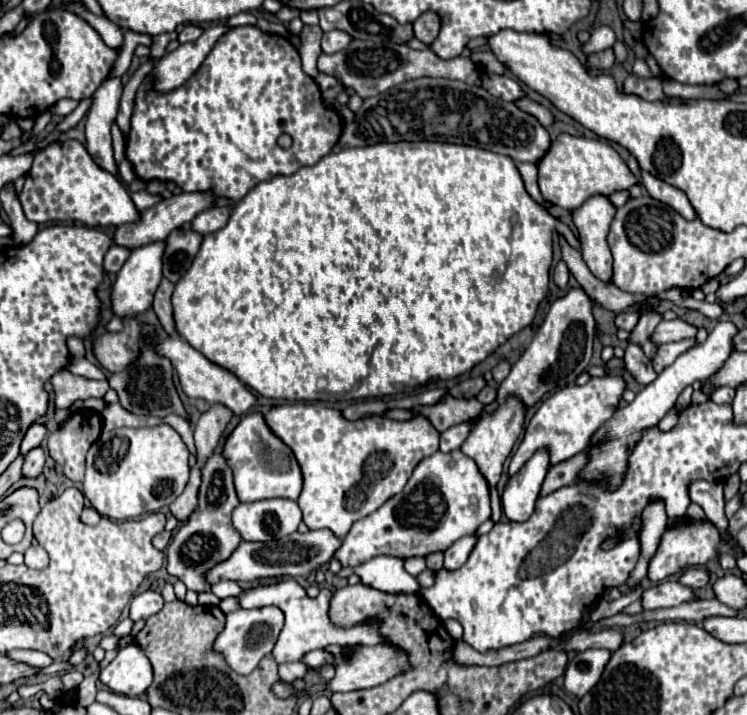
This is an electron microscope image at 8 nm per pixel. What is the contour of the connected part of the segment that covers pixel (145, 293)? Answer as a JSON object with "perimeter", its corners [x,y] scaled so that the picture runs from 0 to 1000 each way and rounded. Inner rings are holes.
{"perimeter":[[[213,336],[213,341],[194,341],[191,347],[181,347],[181,352],[175,352],[175,358],[170,361],[170,366],[165,369],[165,375],[157,383],[157,392],[151,397],[151,436],[157,442],[183,442],[189,436],[194,436],[202,422],[205,422],[205,411],[218,389],[216,375],[218,375],[218,352],[221,352],[221,338]]]}

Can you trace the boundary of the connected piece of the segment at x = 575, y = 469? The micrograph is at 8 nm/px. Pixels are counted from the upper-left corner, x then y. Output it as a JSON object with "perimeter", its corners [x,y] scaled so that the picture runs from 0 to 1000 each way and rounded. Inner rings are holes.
{"perimeter":[[[794,624],[783,627],[780,632],[775,632],[772,638],[756,643],[756,646],[735,655],[735,660],[732,660],[730,671],[727,671],[727,680],[724,680],[722,694],[732,694],[732,691],[738,691],[738,688],[743,688],[743,685],[748,685],[748,683],[770,674],[772,666],[775,666],[775,660],[783,655],[783,649],[786,649],[786,643],[788,643],[791,627],[794,627]]]}

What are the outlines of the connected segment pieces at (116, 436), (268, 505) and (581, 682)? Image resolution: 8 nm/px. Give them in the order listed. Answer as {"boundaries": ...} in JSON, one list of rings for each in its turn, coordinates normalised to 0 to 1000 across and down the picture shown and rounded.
{"boundaries":[[[[226,593],[138,604],[116,635],[111,691],[135,722],[151,727],[170,727],[194,716],[213,716],[245,688],[253,671],[250,643],[250,624]]],[[[365,697],[333,705],[320,705],[312,713],[312,736],[336,758],[376,755],[398,741],[403,713],[395,699]]],[[[783,909],[772,912],[756,937],[756,965],[772,976],[783,973],[805,948],[813,923],[818,920],[815,909]]]]}

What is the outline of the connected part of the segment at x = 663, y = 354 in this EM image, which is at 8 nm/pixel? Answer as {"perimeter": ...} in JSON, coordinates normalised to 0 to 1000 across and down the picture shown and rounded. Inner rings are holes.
{"perimeter":[[[912,476],[912,478],[898,478],[898,481],[888,481],[880,490],[880,498],[874,501],[874,515],[880,520],[890,517],[912,492],[922,490],[930,481],[930,476]]]}

